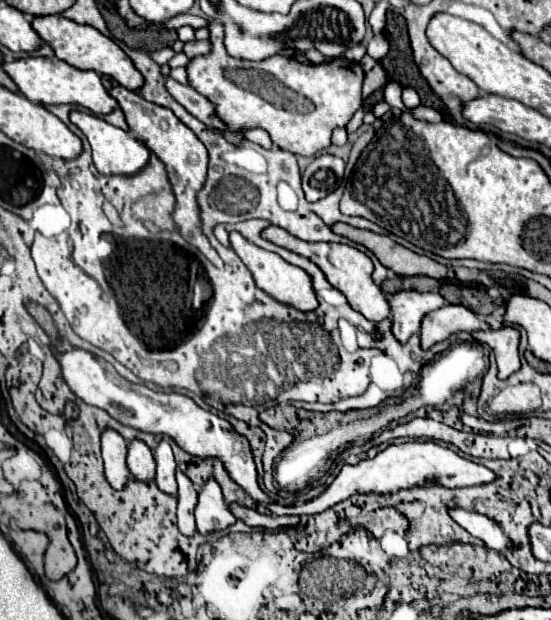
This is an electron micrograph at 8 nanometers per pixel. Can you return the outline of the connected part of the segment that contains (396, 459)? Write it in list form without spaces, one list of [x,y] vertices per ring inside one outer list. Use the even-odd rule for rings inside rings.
[[[413,440],[405,442],[399,446],[389,446],[383,452],[379,452],[375,458],[365,458],[355,466],[343,466],[341,474],[335,478],[335,482],[317,498],[301,504],[301,506],[281,506],[281,504],[271,504],[267,506],[273,514],[317,514],[323,512],[331,506],[335,506],[341,500],[347,500],[355,492],[377,492],[377,494],[389,494],[397,492],[401,488],[411,488],[411,486],[423,486],[427,480],[435,480],[441,486],[447,488],[457,488],[457,486],[479,486],[479,484],[489,484],[497,480],[497,474],[473,460],[467,460],[459,456],[455,450],[441,446],[433,440]]]

